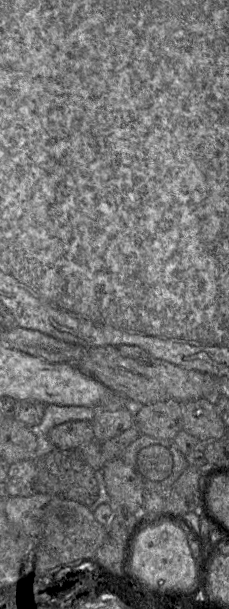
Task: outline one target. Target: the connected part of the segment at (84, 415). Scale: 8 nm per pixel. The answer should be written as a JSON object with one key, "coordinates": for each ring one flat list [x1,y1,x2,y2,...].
{"coordinates":[[47,404,40,423,36,427,31,427,37,436,36,458,42,457,56,448,48,438,53,427,69,421,90,422,96,413,96,409,98,408]]}

